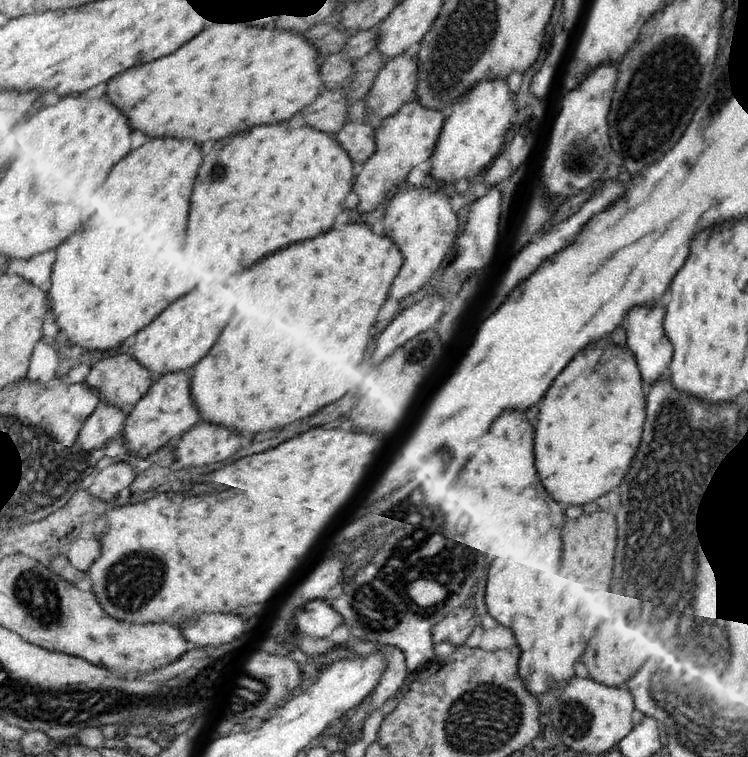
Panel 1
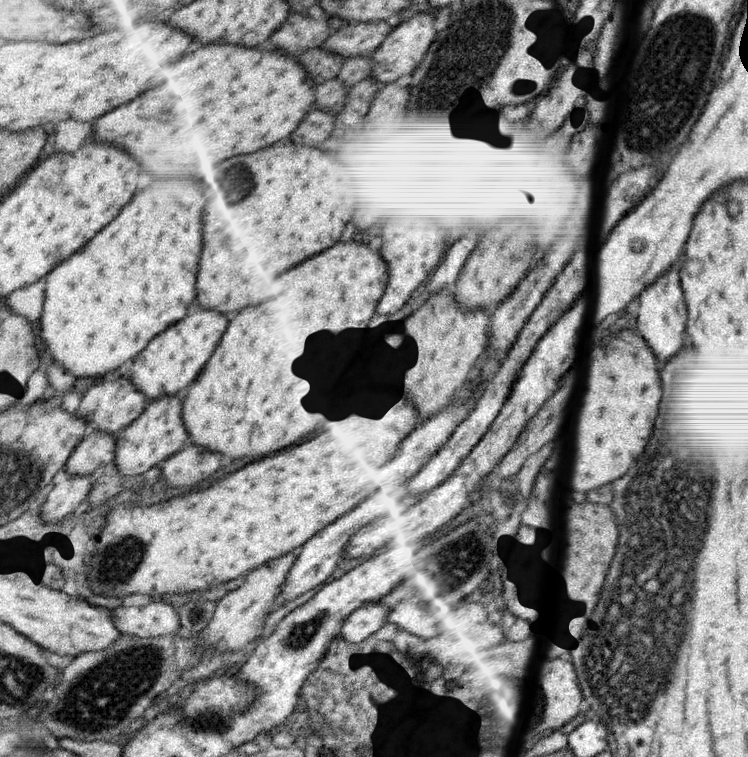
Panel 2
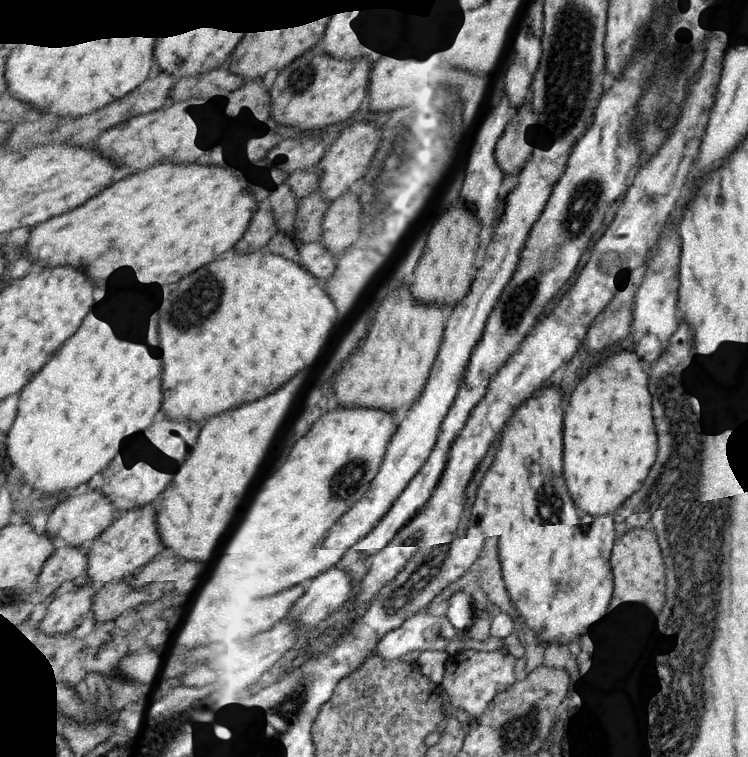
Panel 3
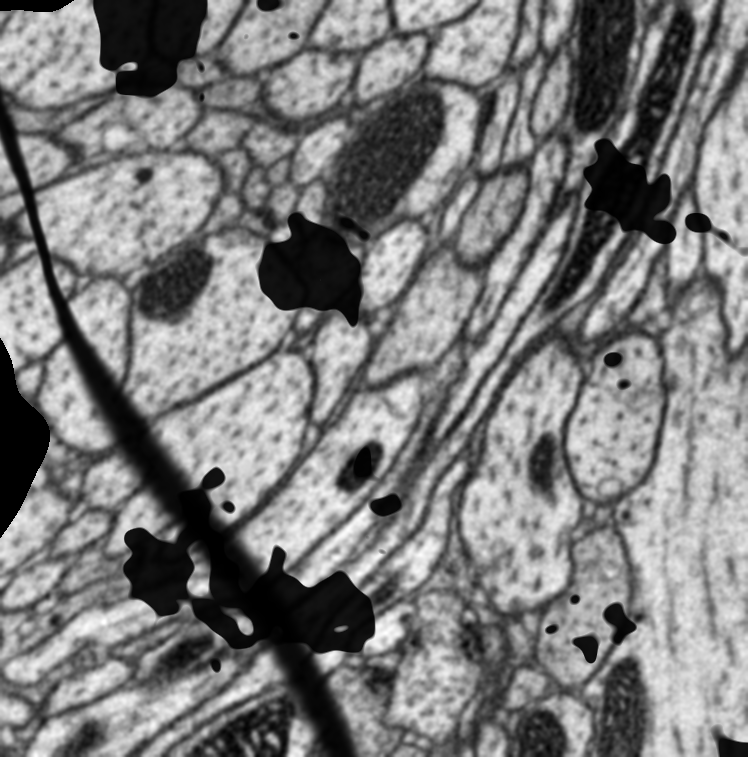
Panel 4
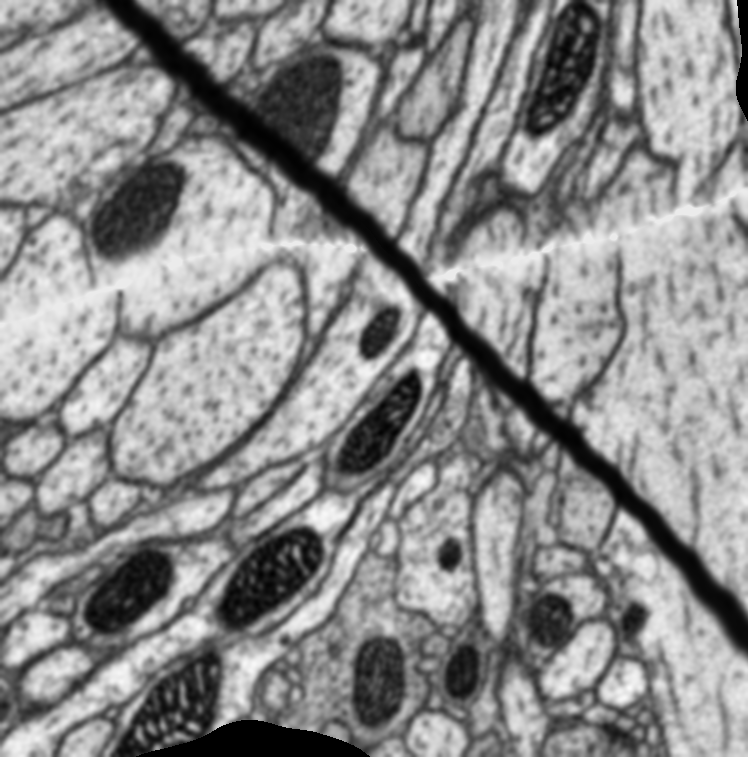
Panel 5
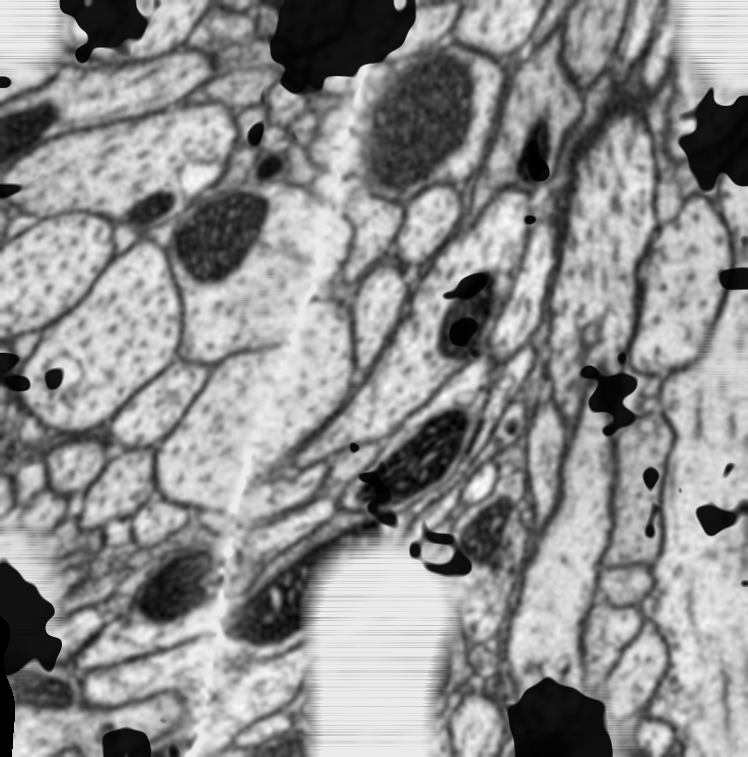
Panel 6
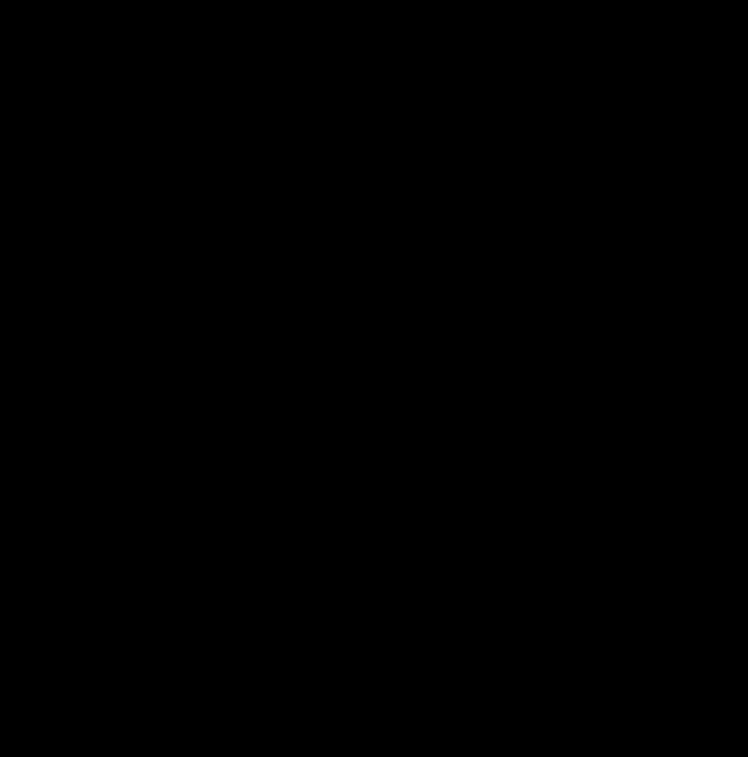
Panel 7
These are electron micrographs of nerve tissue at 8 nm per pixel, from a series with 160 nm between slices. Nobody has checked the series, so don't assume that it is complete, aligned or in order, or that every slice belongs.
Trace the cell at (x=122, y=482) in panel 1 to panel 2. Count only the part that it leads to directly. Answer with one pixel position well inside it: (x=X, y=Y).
(x=63, y=500)

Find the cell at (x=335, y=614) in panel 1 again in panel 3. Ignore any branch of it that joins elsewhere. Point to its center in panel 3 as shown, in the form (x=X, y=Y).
(x=423, y=632)

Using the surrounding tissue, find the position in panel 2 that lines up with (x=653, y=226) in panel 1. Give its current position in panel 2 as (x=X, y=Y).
(x=662, y=232)

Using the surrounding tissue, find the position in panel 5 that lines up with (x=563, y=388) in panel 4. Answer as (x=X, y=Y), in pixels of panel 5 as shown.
(x=525, y=307)

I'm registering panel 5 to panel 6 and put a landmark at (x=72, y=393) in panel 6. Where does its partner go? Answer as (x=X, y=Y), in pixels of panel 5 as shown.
(x=2, y=407)

